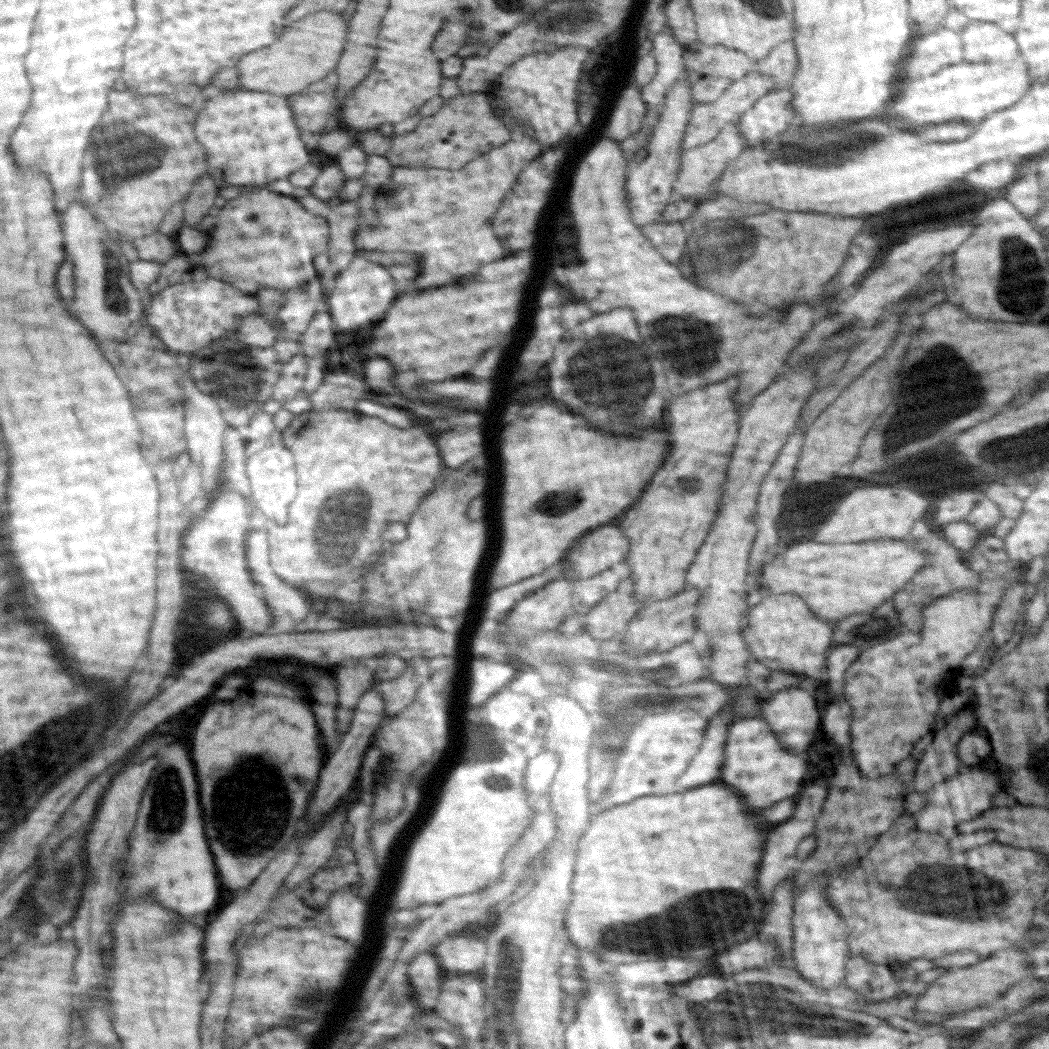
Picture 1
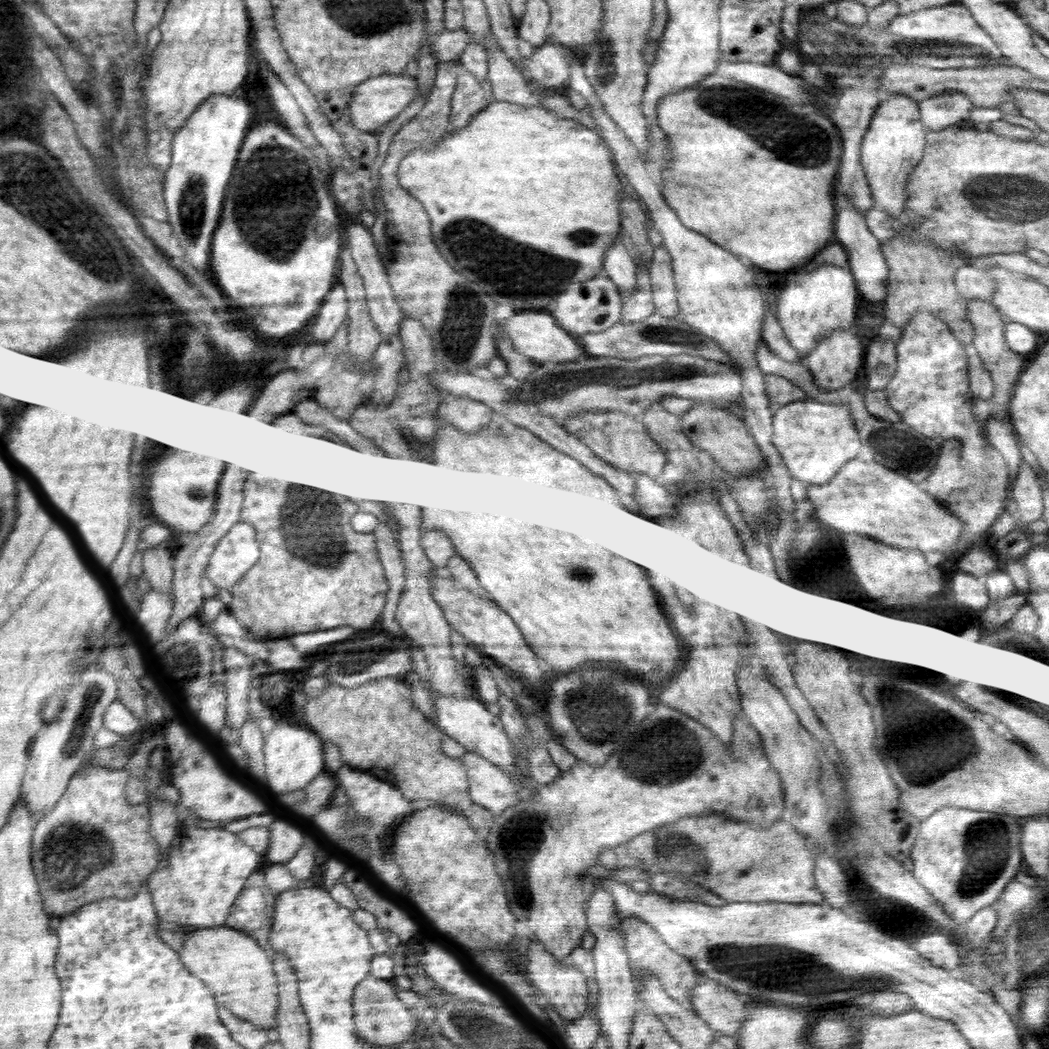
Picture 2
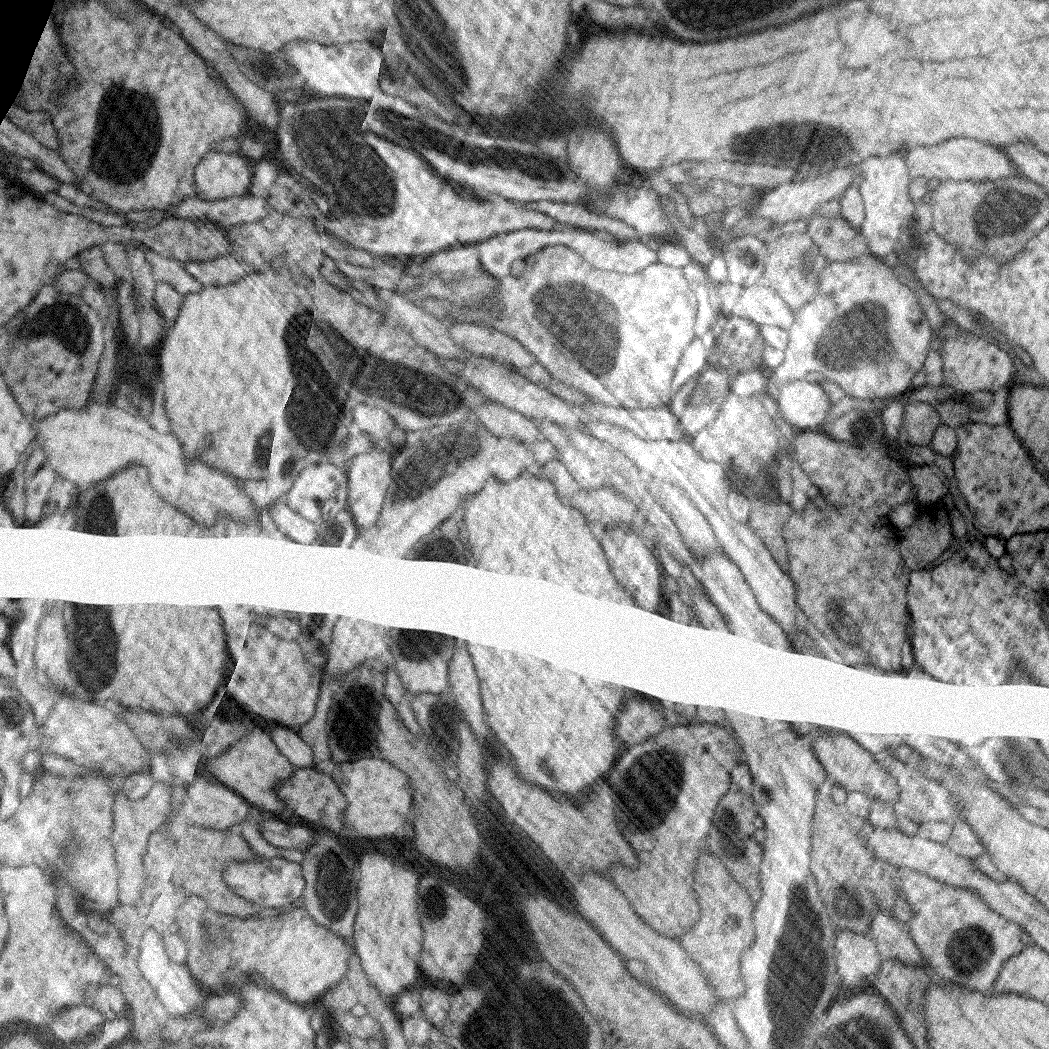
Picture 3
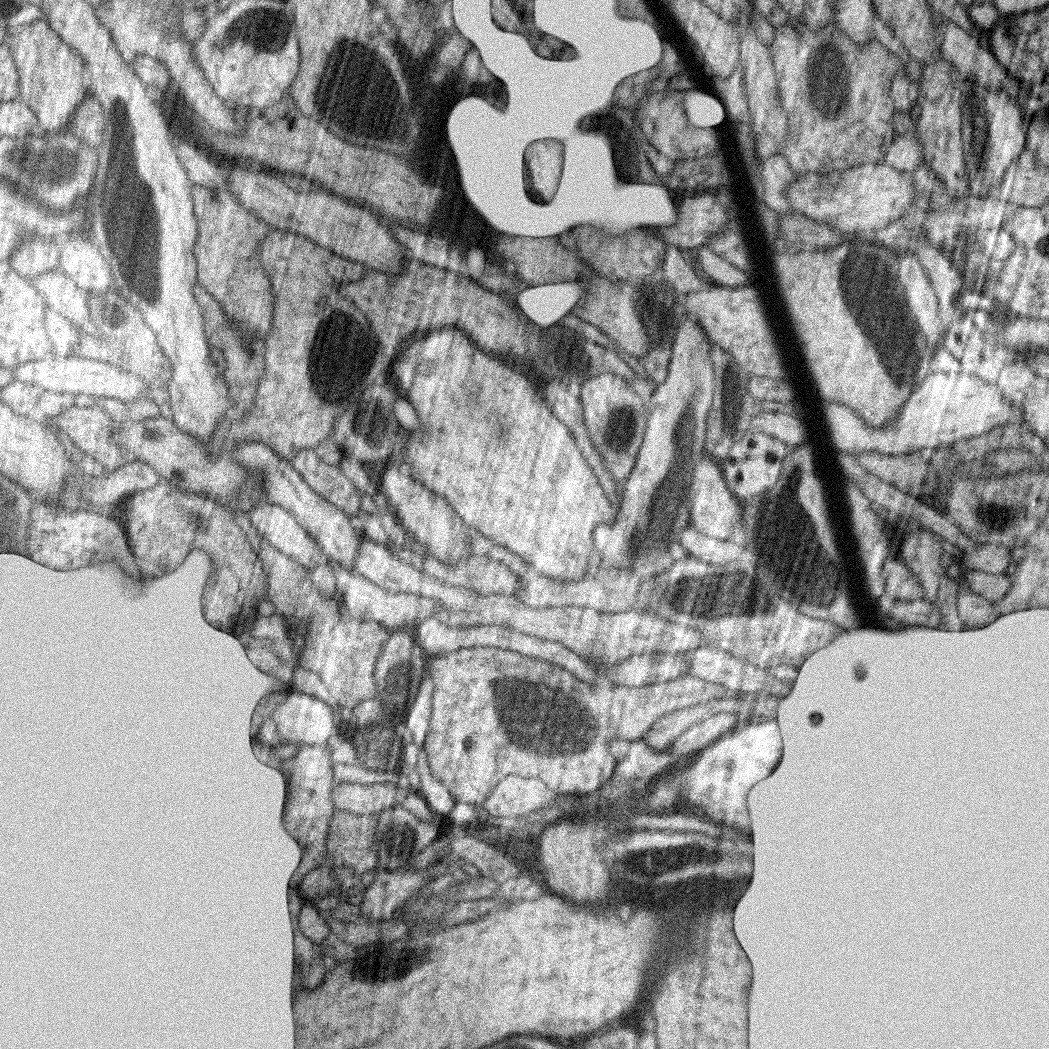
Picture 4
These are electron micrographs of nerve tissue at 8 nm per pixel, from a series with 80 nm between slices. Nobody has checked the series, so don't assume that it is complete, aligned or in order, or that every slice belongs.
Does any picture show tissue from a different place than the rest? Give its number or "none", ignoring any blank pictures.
none

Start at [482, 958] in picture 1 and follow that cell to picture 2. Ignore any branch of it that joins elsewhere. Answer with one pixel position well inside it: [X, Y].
[548, 66]

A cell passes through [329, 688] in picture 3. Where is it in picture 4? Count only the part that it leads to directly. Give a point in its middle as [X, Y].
[676, 270]

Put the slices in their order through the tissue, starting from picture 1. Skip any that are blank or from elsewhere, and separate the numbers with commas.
1, 2, 4, 3

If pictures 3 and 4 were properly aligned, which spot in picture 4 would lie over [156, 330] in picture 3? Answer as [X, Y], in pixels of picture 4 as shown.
[898, 545]

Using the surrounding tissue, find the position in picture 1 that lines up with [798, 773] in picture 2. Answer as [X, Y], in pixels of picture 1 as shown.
[822, 339]

